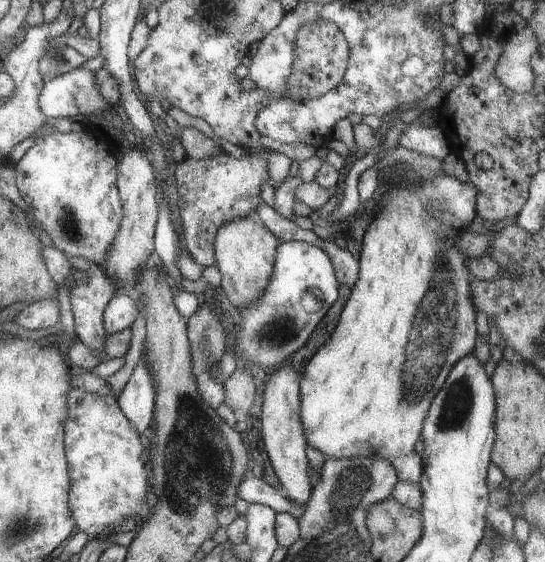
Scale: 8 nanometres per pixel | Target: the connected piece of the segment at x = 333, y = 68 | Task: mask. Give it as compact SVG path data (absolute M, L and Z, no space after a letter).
M314 20L305 24L298 30L298 38L294 49L294 62L292 62L292 74L286 82L288 92L294 102L305 102L324 96L330 90L334 90L349 67L349 44L342 30L334 22L328 20Z

